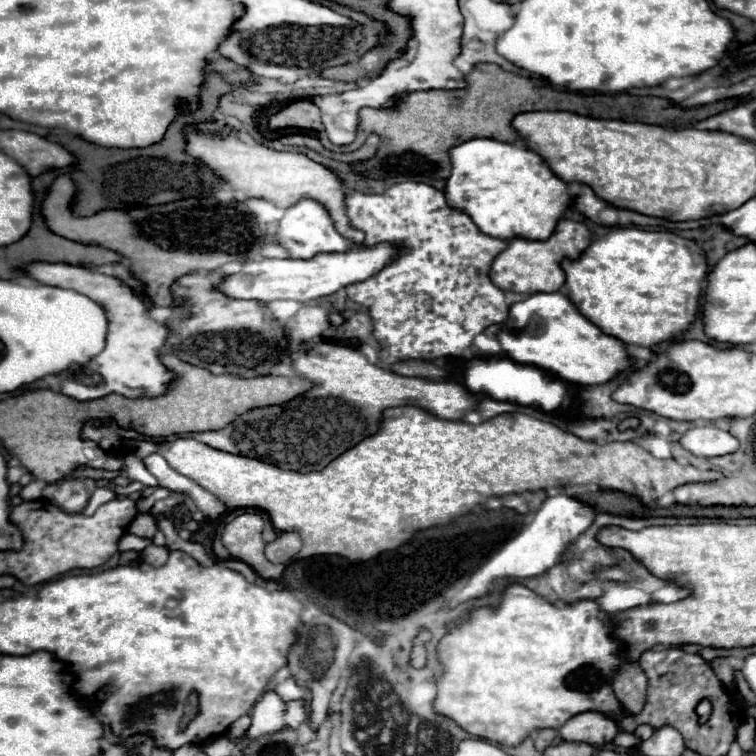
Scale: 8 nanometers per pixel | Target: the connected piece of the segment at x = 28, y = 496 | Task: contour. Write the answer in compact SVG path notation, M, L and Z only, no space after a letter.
M33 480L31 484L27 484L25 488L21 488L21 492L19 492L19 496L25 500L25 502L29 502L29 500L37 500L39 498L39 494L41 494L41 490L43 490L43 482L37 482L37 480Z

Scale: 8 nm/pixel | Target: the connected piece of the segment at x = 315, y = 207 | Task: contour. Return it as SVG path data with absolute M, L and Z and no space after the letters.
M299 200L297 204L285 210L275 240L289 252L291 258L313 258L313 254L319 252L331 254L331 252L347 252L351 248L351 242L345 240L341 234L337 234L333 220L329 218L329 214L325 214L325 208L313 200Z

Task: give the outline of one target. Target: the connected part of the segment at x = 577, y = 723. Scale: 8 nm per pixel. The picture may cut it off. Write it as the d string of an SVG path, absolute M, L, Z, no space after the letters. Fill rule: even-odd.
M589 710L589 712L581 712L581 714L569 718L559 728L559 732L563 738L569 738L569 740L581 740L581 742L589 742L593 746L603 746L615 738L619 728L611 716Z

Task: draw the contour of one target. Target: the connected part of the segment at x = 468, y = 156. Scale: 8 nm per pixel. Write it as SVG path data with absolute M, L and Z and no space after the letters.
M473 138L449 148L451 174L445 184L445 200L451 208L465 212L475 226L493 238L509 240L517 234L525 234L525 238L549 238L549 230L553 230L553 222L559 222L563 212L569 208L573 200L567 184L561 182L541 160L539 154L527 150L523 144L515 142L497 142L489 138Z

